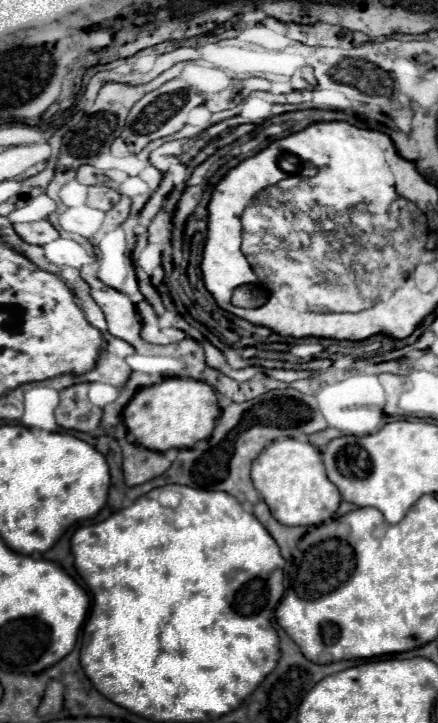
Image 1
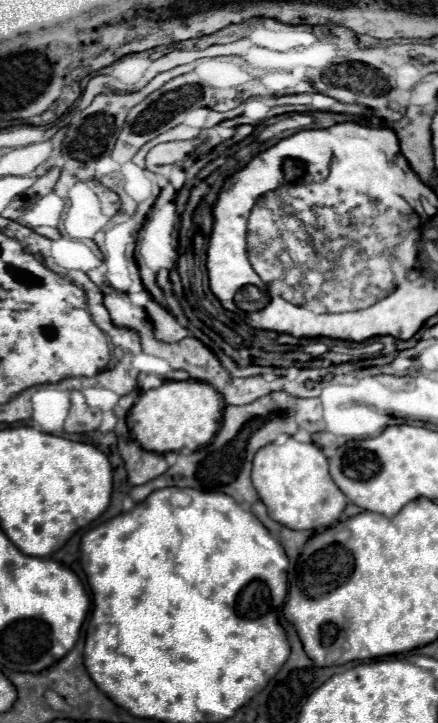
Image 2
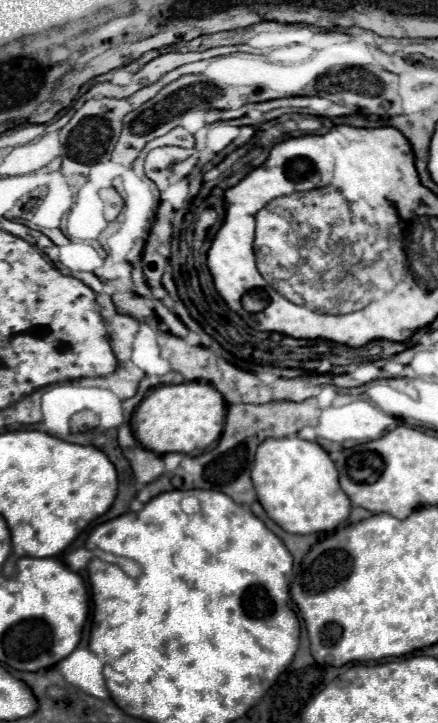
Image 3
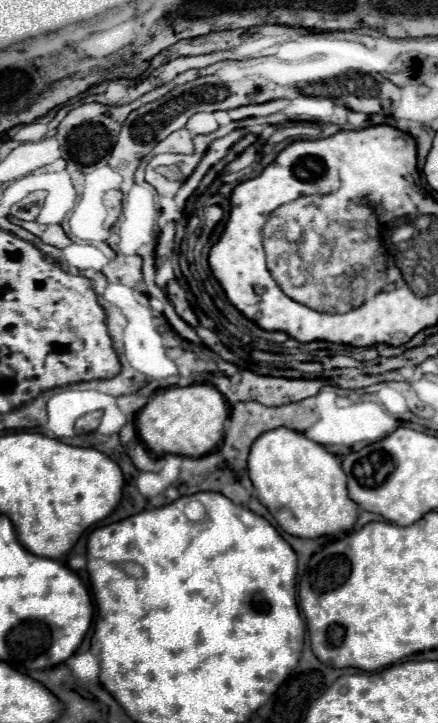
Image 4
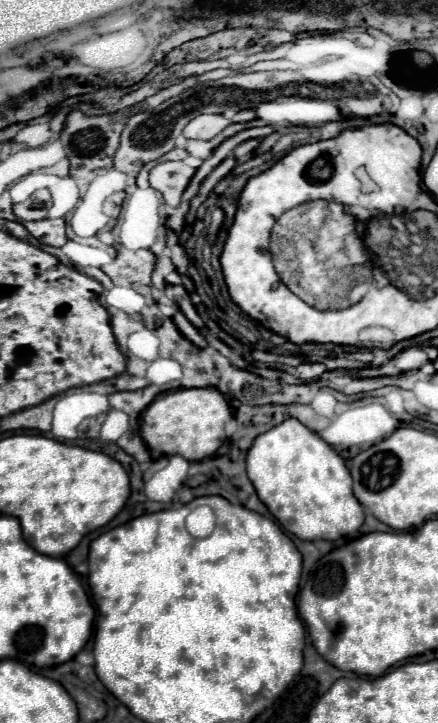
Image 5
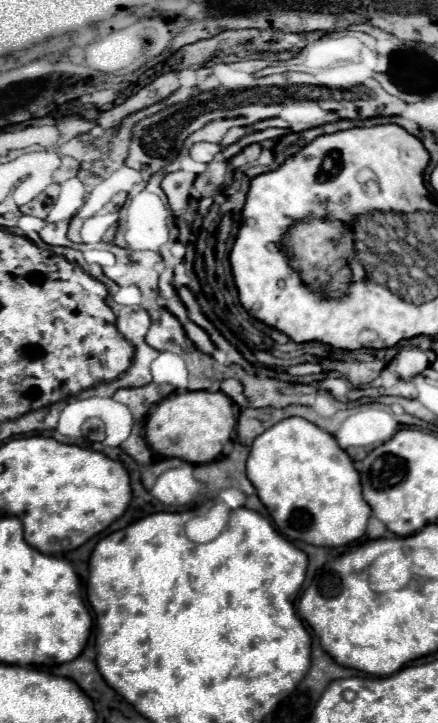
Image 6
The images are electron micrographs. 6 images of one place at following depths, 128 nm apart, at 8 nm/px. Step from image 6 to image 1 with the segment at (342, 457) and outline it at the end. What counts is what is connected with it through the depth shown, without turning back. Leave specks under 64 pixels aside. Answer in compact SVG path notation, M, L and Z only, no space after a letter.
M294 438L274 442L252 462L252 482L272 516L286 526L314 526L332 518L342 502L338 488L324 476L318 448Z

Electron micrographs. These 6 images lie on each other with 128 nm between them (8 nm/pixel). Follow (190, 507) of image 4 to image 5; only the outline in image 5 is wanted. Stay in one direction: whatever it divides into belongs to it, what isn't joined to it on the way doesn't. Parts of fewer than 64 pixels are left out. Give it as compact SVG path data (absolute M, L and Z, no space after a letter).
M206 506L196 508L188 516L188 520L186 520L186 528L194 536L206 536L206 534L210 534L212 528L214 528L214 514L212 514L212 510L206 508Z

